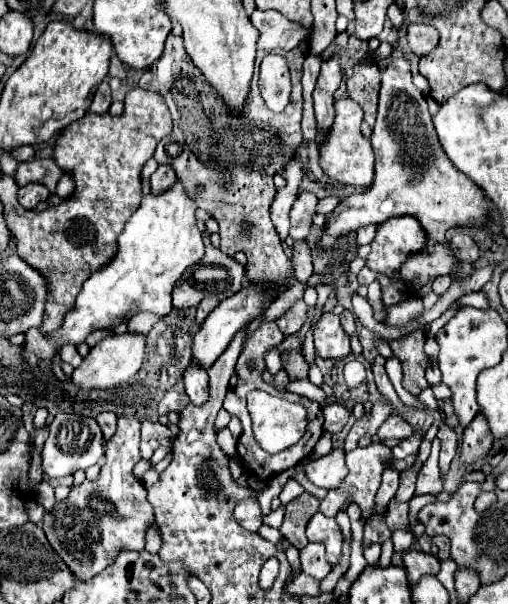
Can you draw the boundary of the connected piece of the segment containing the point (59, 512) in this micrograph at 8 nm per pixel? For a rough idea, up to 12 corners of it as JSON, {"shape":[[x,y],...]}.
{"shape":[[117,419],[95,481],[43,515],[83,579],[143,551],[153,521],[133,475],[139,421]]}

